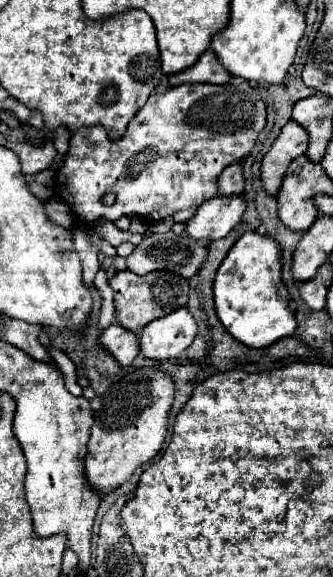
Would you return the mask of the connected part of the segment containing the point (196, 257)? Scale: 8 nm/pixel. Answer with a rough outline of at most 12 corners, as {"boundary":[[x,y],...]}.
{"boundary":[[154,233],[126,257],[136,275],[198,273],[206,245],[186,233]]}

